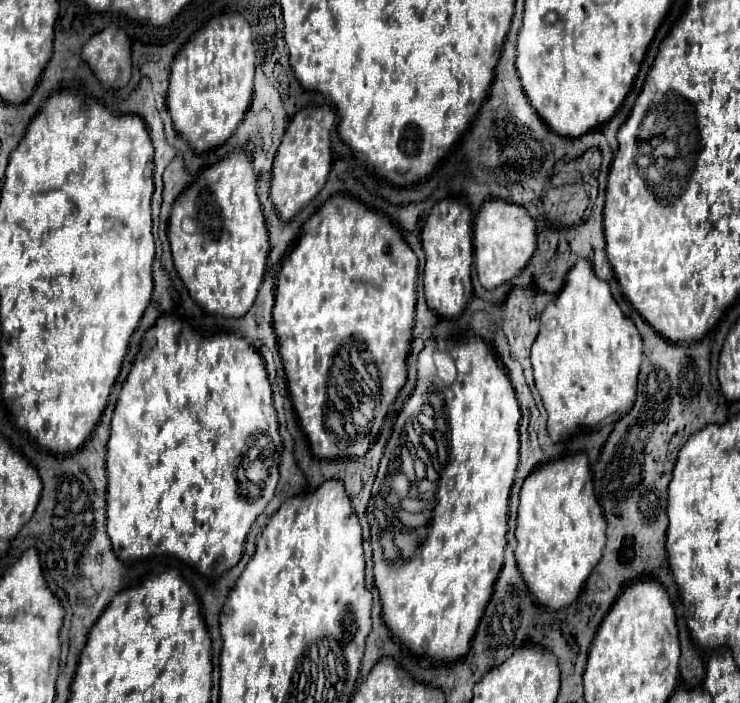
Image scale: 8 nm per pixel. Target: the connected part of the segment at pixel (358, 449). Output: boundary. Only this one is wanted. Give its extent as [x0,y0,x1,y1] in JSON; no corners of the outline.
[272,194,418,458]

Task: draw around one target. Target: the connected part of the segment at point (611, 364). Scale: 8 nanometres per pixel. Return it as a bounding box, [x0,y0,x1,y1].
[530,260,642,440]

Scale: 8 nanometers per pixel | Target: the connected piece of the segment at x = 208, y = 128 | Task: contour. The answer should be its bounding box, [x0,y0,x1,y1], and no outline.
[166,12,256,152]

